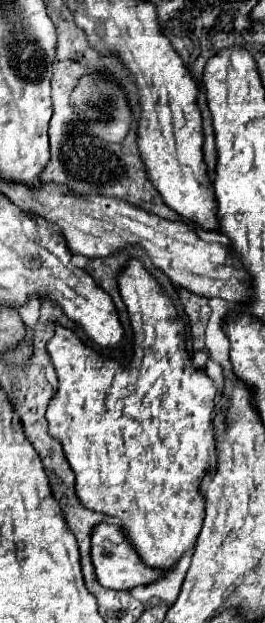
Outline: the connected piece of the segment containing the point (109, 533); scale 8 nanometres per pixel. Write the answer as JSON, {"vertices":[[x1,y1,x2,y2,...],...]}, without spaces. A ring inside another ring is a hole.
{"vertices":[[99,523,97,527,93,527,91,561,93,561,93,567,95,567,97,581,103,587,119,589,119,591,129,591,135,585,153,583,157,577,163,575,159,569,147,569,147,565,143,565,143,561,137,557,135,549,129,547,129,541,125,541,123,531,117,525,109,525,109,523]]}

